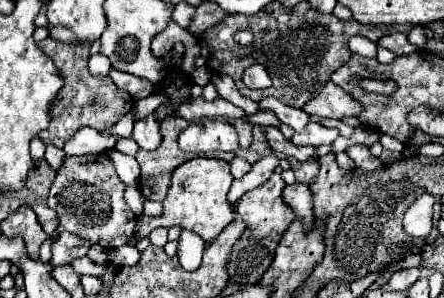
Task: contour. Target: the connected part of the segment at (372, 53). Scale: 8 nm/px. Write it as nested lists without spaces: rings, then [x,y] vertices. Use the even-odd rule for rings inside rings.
[[[352,36],[350,38],[350,50],[360,54],[360,56],[366,56],[366,58],[376,58],[376,52],[378,52],[378,46],[364,38],[364,36]]]

